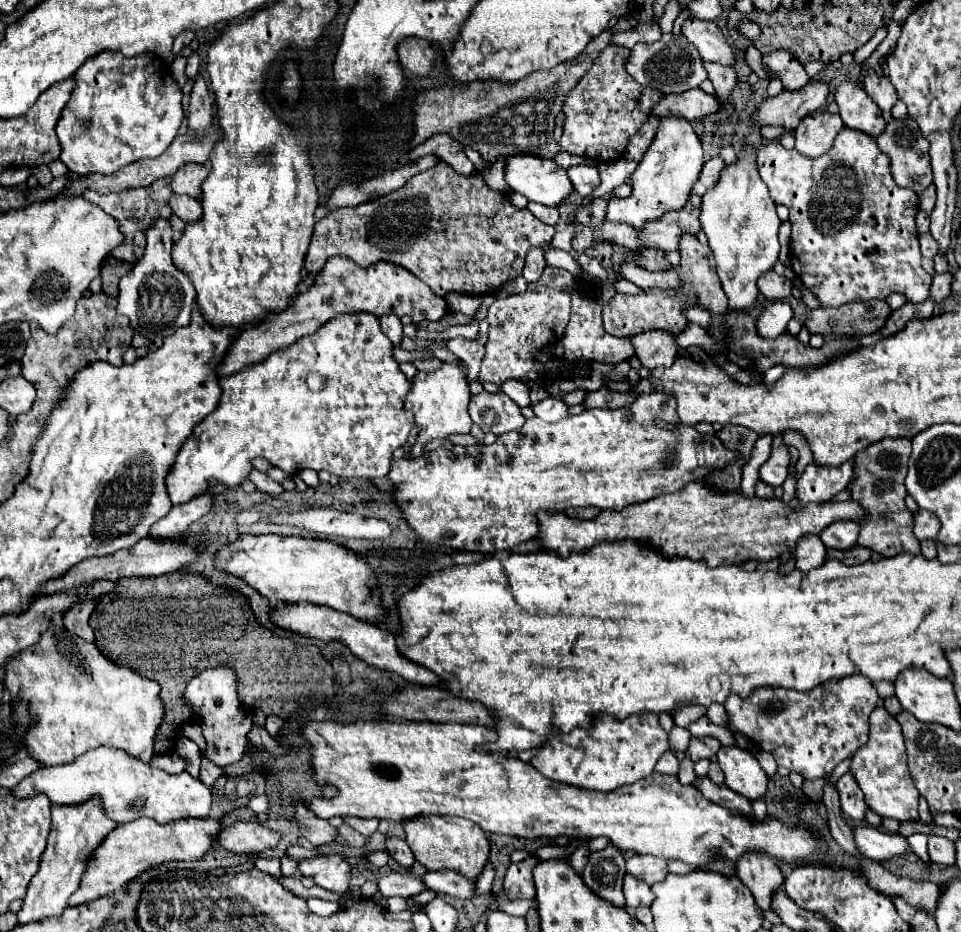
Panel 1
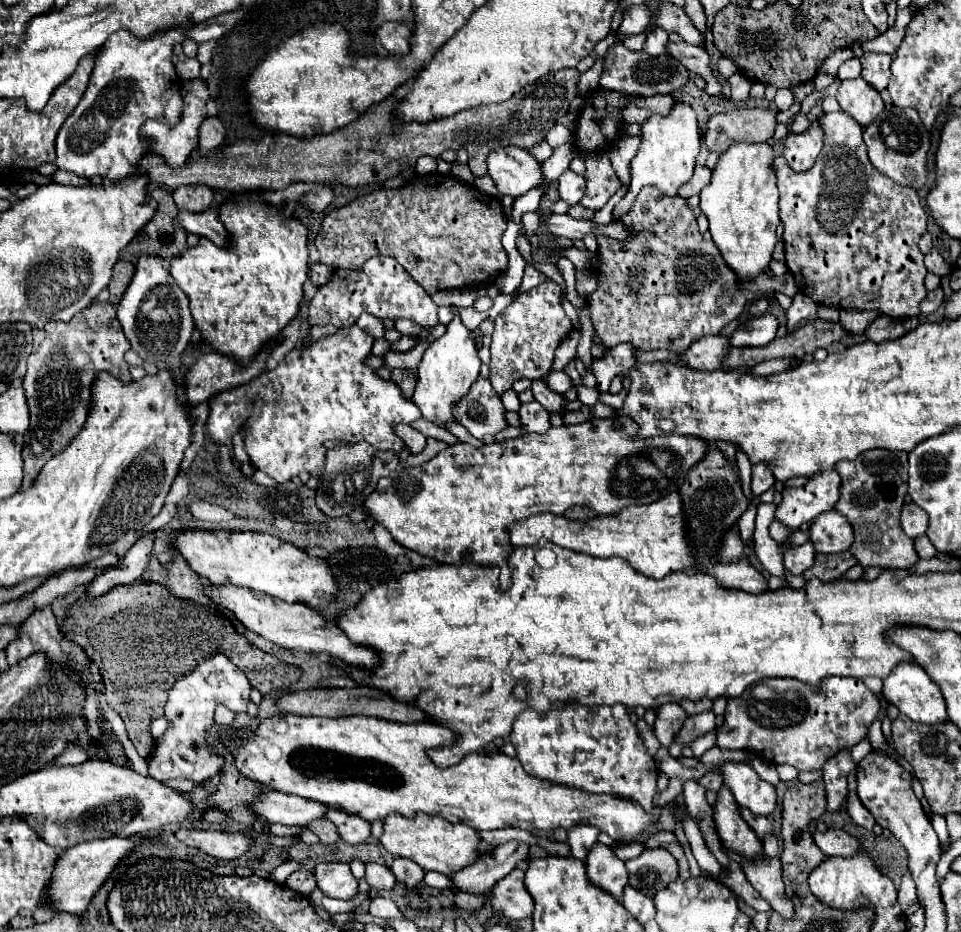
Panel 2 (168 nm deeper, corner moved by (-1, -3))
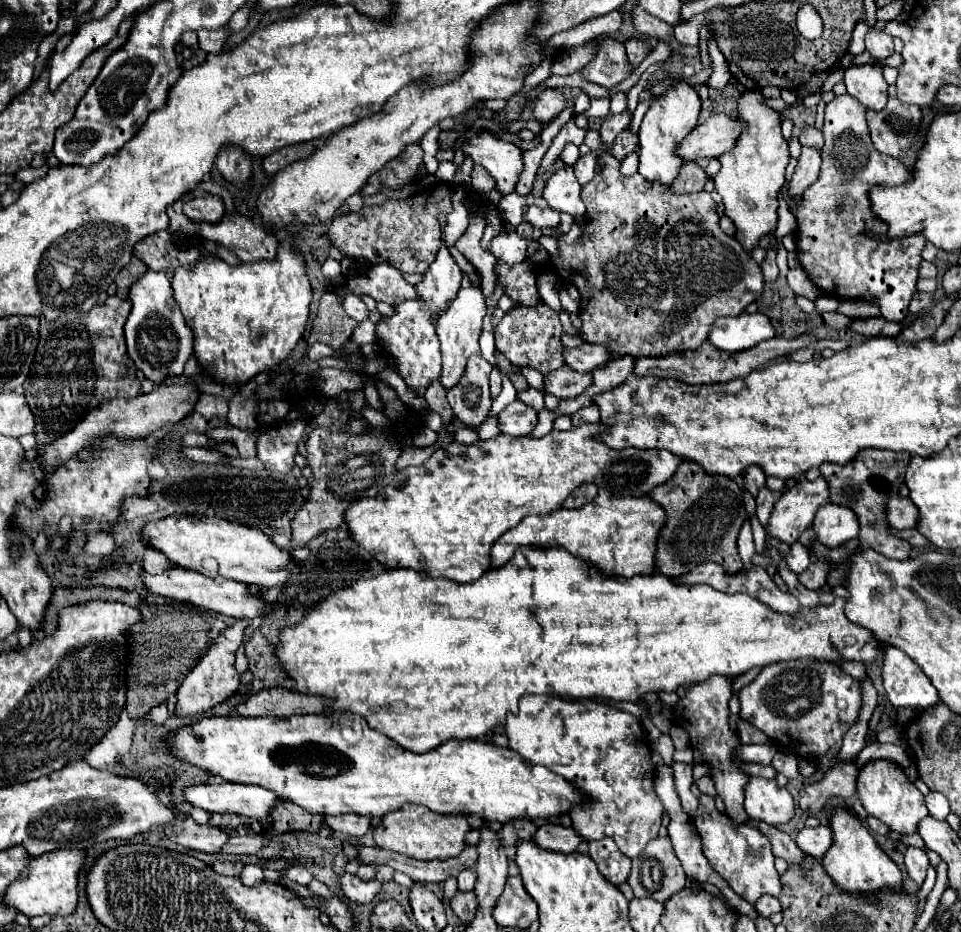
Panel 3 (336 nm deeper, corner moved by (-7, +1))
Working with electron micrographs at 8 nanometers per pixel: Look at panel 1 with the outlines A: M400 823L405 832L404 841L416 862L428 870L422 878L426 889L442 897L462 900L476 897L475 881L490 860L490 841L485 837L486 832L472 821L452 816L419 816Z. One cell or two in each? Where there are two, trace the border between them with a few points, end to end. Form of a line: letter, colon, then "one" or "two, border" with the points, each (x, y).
A: two, border (428, 871), (448, 868), (476, 878)

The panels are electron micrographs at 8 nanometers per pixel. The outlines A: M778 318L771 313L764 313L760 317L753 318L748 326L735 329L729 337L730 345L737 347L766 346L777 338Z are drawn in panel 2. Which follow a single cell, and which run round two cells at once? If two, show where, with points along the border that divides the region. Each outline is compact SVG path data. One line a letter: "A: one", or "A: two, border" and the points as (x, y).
A: one

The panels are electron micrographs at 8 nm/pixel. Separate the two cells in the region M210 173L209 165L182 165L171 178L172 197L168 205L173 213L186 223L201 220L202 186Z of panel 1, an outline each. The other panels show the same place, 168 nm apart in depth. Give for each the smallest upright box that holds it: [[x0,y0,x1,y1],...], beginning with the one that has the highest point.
[[170,165,209,199],[168,194,203,223]]

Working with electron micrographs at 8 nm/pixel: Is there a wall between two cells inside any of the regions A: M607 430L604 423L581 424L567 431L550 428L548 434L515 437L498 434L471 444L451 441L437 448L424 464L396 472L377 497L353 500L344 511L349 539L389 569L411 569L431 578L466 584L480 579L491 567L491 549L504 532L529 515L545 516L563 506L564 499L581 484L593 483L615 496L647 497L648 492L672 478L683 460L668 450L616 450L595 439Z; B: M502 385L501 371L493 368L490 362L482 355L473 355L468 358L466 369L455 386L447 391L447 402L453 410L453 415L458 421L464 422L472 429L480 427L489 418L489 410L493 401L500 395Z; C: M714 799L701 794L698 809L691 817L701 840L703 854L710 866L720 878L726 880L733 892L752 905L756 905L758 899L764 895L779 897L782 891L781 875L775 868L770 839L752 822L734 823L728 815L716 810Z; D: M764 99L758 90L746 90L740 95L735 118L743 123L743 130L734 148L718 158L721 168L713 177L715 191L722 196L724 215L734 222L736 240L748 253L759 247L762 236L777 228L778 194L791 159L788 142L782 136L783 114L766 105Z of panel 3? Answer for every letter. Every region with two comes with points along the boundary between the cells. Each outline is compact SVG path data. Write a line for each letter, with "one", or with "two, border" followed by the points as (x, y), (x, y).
A: one
B: two, border (493, 368), (488, 377), (488, 389), (492, 401)
C: one
D: one

